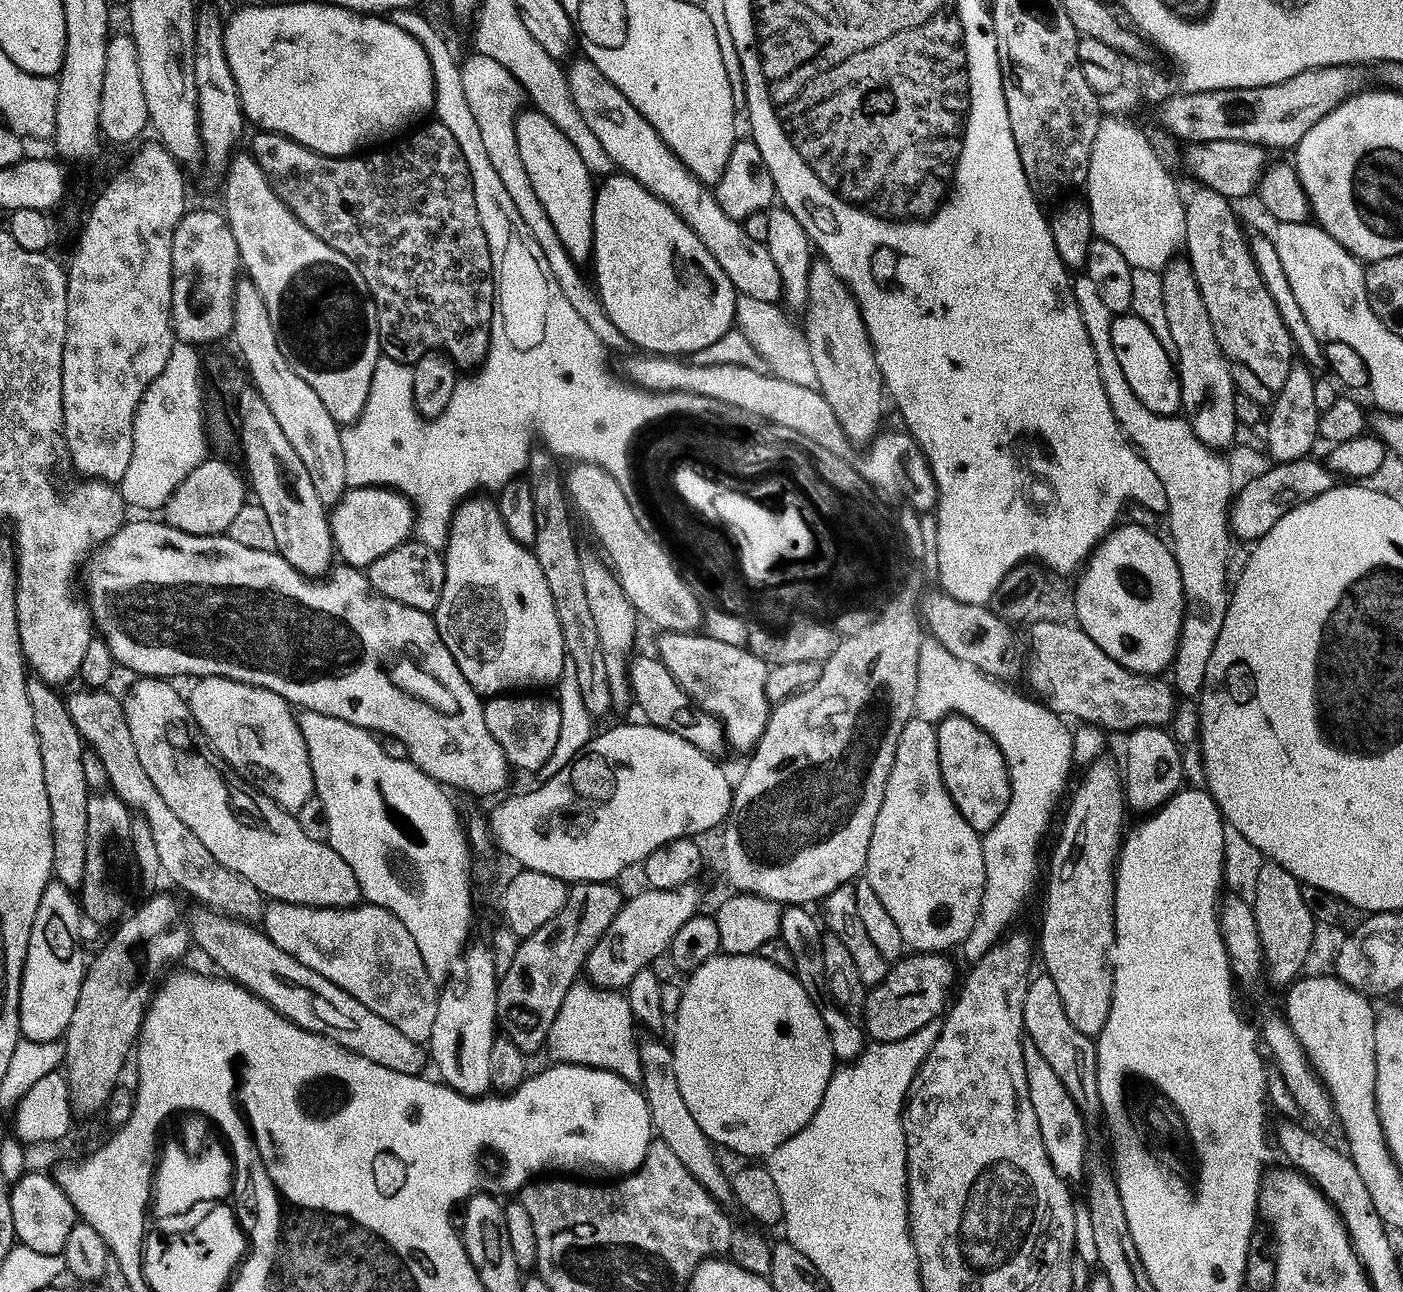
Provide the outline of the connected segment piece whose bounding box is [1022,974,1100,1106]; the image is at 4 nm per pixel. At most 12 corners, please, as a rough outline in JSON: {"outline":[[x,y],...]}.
{"outline":[[1033,975],[1024,1036],[1075,1104],[1099,1105],[1093,1037],[1074,1030],[1054,978]]}

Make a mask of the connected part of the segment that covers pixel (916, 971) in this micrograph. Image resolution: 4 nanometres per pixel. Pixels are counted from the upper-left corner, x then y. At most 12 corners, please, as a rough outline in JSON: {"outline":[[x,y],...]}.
{"outline":[[944,954],[905,955],[868,988],[869,1041],[940,1020],[957,983]]}

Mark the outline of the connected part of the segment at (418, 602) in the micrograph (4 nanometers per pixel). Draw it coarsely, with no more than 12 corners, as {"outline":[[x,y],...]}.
{"outline":[[409,538],[366,569],[394,602],[435,613],[444,557]]}

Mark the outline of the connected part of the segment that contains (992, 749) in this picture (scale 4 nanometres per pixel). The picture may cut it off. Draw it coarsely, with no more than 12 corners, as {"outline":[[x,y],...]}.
{"outline":[[964,716],[936,725],[942,782],[988,832],[1010,798],[1004,755]]}

